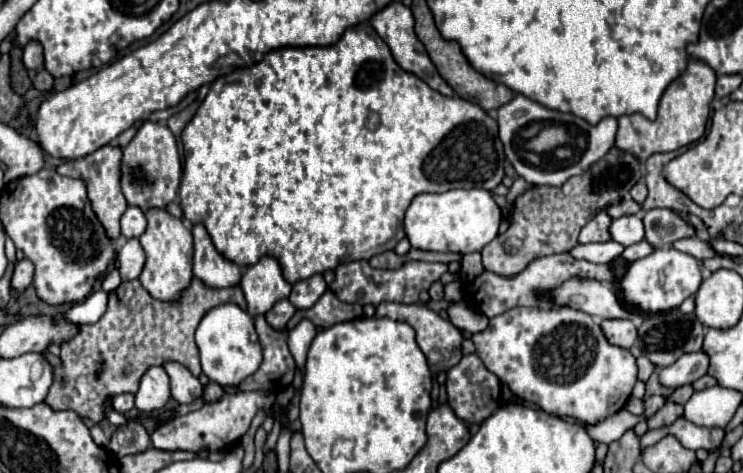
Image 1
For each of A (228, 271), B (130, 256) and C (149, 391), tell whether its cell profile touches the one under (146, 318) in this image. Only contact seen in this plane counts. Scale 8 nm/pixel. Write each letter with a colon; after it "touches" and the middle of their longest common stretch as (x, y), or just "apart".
A: touches (213, 287)
B: touches (130, 280)
C: touches (143, 374)

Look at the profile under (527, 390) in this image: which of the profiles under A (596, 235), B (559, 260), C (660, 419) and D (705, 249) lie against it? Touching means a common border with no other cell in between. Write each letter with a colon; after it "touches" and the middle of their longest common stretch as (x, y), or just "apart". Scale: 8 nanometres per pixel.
A: apart
B: touches (521, 306)
C: apart
D: apart

